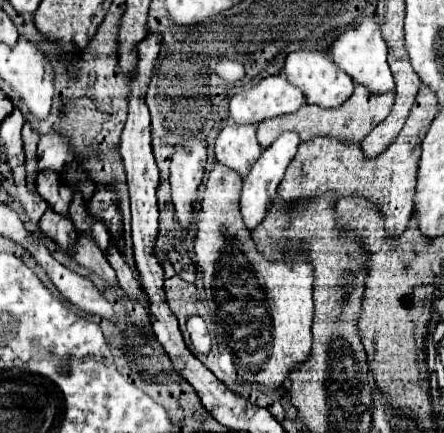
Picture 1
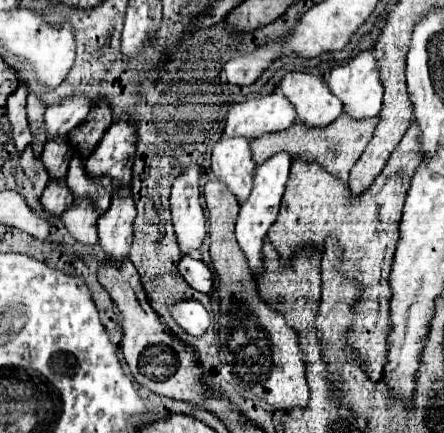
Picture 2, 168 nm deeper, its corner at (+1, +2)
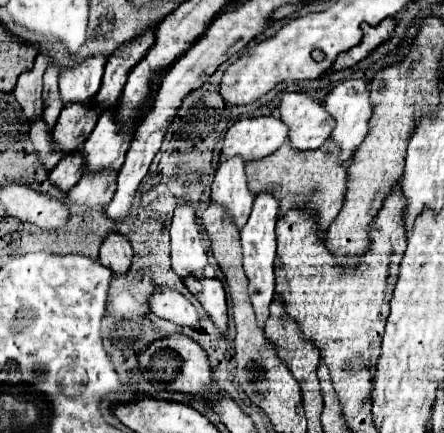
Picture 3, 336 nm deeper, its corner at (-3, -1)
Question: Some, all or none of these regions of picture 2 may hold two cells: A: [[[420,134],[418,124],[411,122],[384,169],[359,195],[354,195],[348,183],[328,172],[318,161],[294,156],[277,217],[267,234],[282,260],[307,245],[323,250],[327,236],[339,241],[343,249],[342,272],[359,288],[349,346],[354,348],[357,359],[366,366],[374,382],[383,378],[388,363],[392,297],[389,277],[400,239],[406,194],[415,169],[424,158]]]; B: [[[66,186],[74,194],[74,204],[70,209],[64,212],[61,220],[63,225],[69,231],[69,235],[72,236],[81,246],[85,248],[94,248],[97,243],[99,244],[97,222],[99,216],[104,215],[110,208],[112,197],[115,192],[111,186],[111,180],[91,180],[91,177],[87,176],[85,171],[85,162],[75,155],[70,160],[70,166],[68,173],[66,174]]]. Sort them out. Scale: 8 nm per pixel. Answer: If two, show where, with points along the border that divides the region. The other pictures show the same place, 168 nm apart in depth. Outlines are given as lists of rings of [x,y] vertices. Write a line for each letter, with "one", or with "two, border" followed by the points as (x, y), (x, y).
A: one
B: two, border (75, 198), (85, 198), (99, 215)

